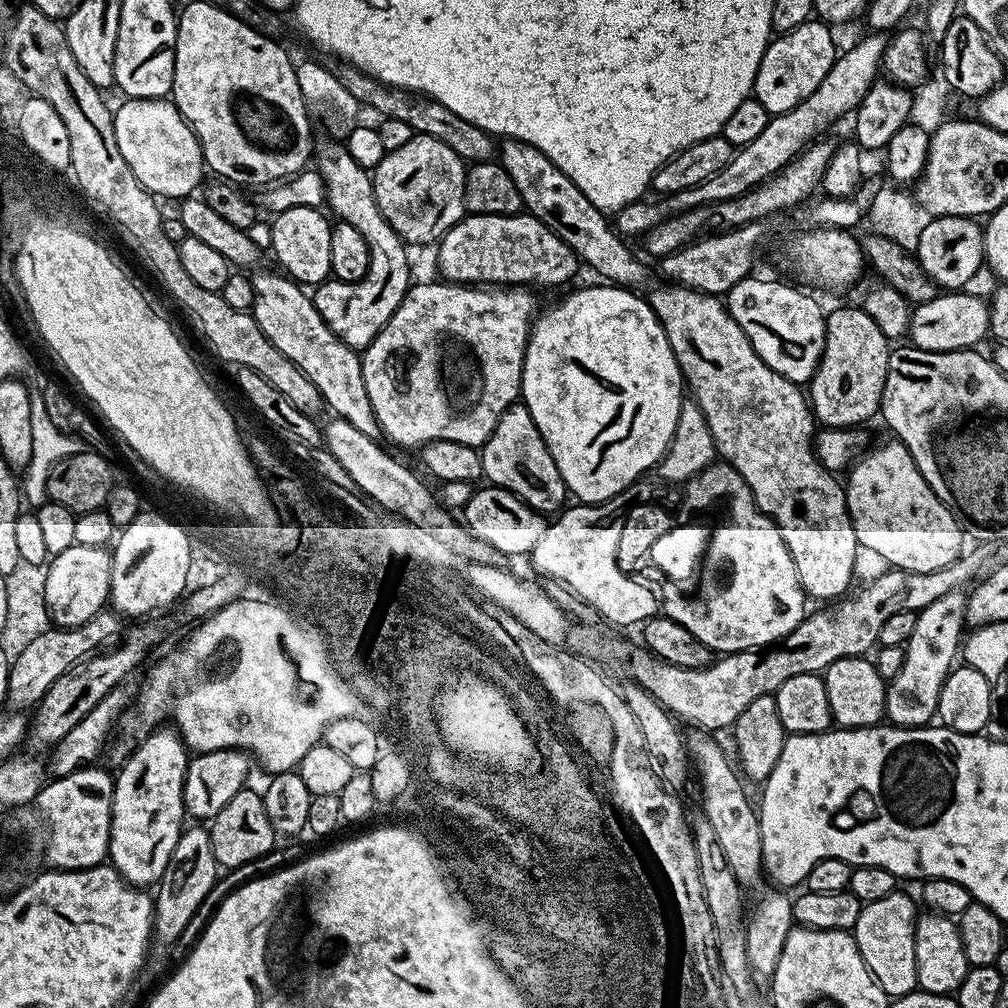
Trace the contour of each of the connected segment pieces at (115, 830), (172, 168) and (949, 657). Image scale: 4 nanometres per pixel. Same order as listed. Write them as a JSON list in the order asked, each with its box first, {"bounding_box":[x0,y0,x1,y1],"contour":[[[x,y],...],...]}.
[{"bounding_box":[107,726,189,886],"contour":[[[161,726],[151,732],[132,751],[132,755],[121,763],[124,765],[121,766],[120,773],[115,773],[112,785],[112,821],[108,824],[107,859],[113,868],[118,869],[123,880],[133,886],[155,885],[159,882],[166,870],[166,862],[170,862],[170,854],[174,854],[174,846],[178,846],[178,838],[186,824],[184,779],[189,759],[189,749],[184,747],[184,741],[175,727]]]},{"bounding_box":[112,98,206,198],"contour":[[[128,98],[123,102],[125,104],[112,113],[114,138],[118,138],[118,150],[122,150],[126,166],[134,170],[134,178],[138,178],[144,189],[157,198],[191,197],[197,191],[195,188],[201,187],[200,179],[206,173],[206,165],[198,138],[184,121],[184,115],[168,98]]]},{"bounding_box":[886,591,968,728],"contour":[[[963,591],[951,592],[938,598],[938,602],[930,602],[930,606],[918,613],[914,622],[914,634],[910,634],[904,648],[902,670],[898,670],[898,678],[891,680],[886,688],[886,716],[893,725],[918,728],[927,725],[931,721],[928,719],[937,715],[944,680],[957,663],[962,648],[967,605],[968,597]]]}]

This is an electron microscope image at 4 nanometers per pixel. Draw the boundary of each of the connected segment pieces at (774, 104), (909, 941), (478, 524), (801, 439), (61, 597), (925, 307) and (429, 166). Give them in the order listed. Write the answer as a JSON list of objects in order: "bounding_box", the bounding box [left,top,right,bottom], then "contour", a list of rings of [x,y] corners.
[{"bounding_box":[754,18,838,113],"contour":[[[813,18],[794,30],[777,35],[769,43],[758,66],[754,85],[754,98],[766,106],[768,113],[790,110],[798,106],[798,102],[810,98],[814,90],[818,90],[822,78],[826,78],[838,55],[836,40],[831,31],[833,29],[825,21]]]},{"bounding_box":[854,890,917,998],"contour":[[[903,890],[886,894],[874,902],[864,904],[858,914],[854,929],[856,945],[872,971],[872,977],[879,982],[889,998],[908,996],[917,991],[916,983],[916,904]]]},{"bounding_box":[462,486,546,558],"contour":[[[495,486],[483,487],[477,487],[473,491],[470,502],[462,509],[462,520],[467,531],[480,543],[500,551],[507,558],[527,557],[534,546],[538,546],[538,538],[542,538],[546,527],[545,517],[518,499],[510,490]]]},{"bounding_box":[646,282,858,602],"contour":[[[664,282],[661,285],[661,288],[654,289],[650,294],[647,293],[646,299],[651,304],[656,317],[660,319],[660,324],[664,328],[666,338],[674,350],[676,361],[680,367],[680,373],[684,375],[684,383],[687,391],[690,393],[691,399],[695,400],[696,405],[702,410],[702,414],[706,418],[706,426],[710,426],[710,434],[716,443],[717,453],[722,457],[723,463],[730,464],[734,470],[738,470],[738,474],[742,474],[746,486],[750,486],[752,497],[756,499],[756,507],[780,527],[782,538],[790,550],[790,558],[794,558],[794,566],[798,570],[800,586],[804,589],[805,593],[811,599],[813,596],[814,599],[820,600],[816,602],[832,602],[837,598],[843,597],[849,591],[848,583],[851,582],[852,571],[856,568],[858,545],[856,543],[852,519],[848,513],[848,497],[845,489],[842,487],[841,481],[839,484],[836,481],[839,479],[833,473],[828,472],[822,467],[816,457],[814,427],[812,428],[814,417],[805,389],[793,382],[793,380],[788,380],[782,374],[778,374],[770,366],[766,366],[766,362],[762,362],[762,358],[754,350],[750,338],[746,338],[742,326],[738,326],[738,322],[734,322],[734,318],[729,314],[725,301],[721,297],[706,296],[703,292],[695,292],[693,288],[681,288],[678,284]]]},{"bounding_box":[45,544,112,628],"contour":[[[75,544],[70,550],[62,550],[62,554],[51,557],[46,564],[45,606],[48,608],[51,623],[57,628],[73,628],[82,626],[82,622],[90,622],[94,614],[98,614],[109,603],[110,578],[112,577],[112,553],[107,547],[95,548]]]},{"bounding_box":[906,290,989,352],"contour":[[[948,290],[938,294],[930,302],[912,308],[912,317],[906,333],[911,347],[927,352],[962,352],[972,350],[985,335],[989,335],[989,301],[980,296],[971,296],[968,290]]]},{"bounding_box":[371,134,465,245],"contour":[[[414,134],[398,150],[385,152],[382,162],[371,173],[374,194],[382,218],[394,226],[405,245],[435,245],[464,219],[465,161],[436,137]]]}]

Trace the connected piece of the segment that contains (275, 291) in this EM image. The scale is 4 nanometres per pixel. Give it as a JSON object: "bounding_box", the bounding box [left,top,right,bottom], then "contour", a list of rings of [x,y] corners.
{"bounding_box":[250,272,383,440],"contour":[[[260,272],[251,277],[255,300],[250,310],[259,328],[317,386],[333,415],[350,422],[371,440],[380,440],[383,432],[366,391],[361,355],[329,330],[301,285],[281,273],[278,274]]]}

